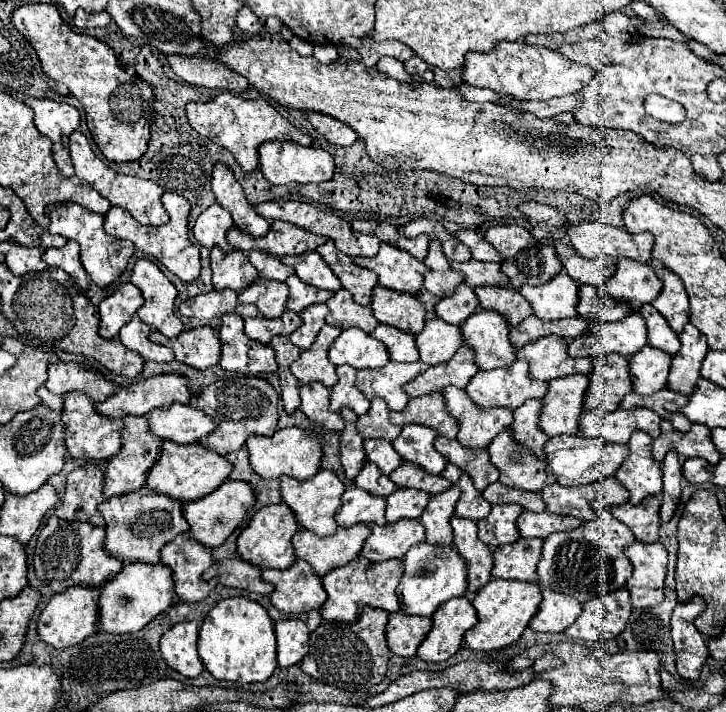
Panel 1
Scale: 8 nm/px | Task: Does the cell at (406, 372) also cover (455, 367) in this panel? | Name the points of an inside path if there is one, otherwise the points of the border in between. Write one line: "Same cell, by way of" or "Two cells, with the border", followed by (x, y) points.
Two cells, with the border (410, 398), (405, 393), (403, 387), (409, 381), (413, 381), (421, 373), (424, 373), (428, 366)

